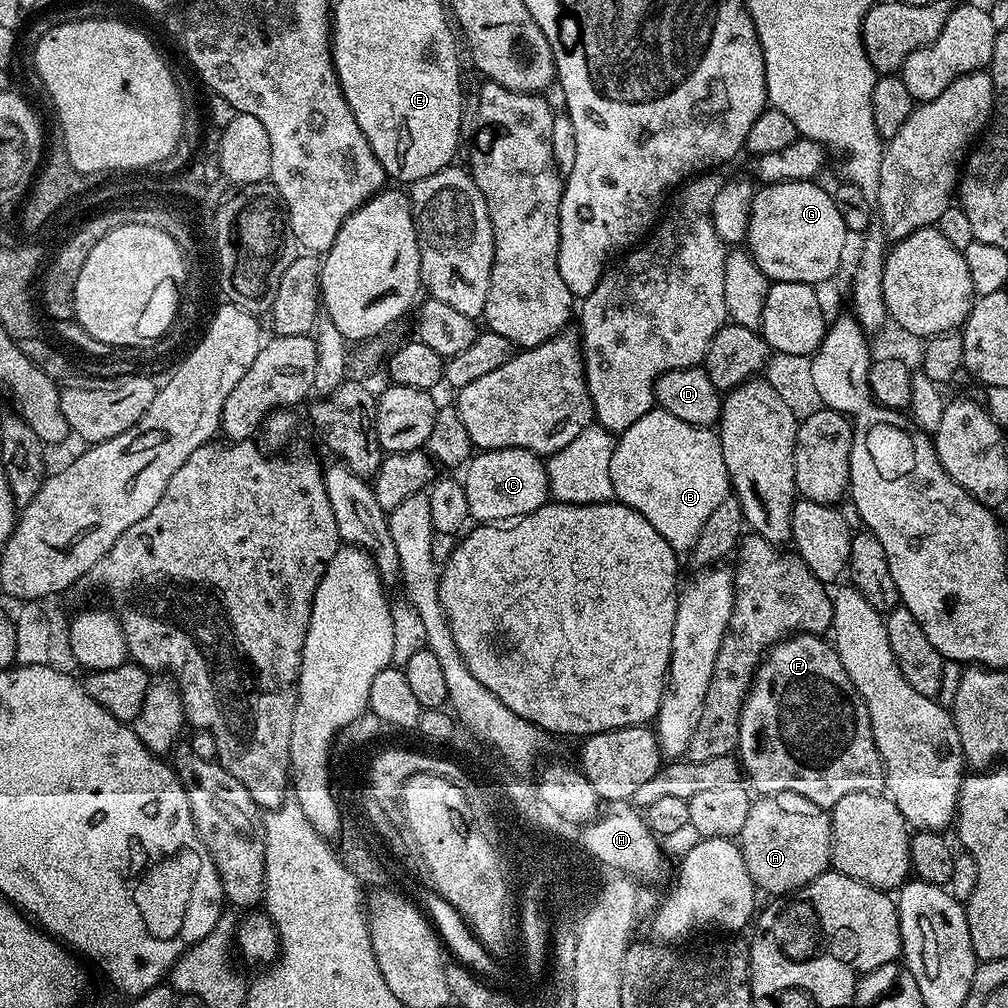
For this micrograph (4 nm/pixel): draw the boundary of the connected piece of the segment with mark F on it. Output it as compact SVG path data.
M801 632L768 649L740 711L736 752L751 791L760 796L793 792L831 810L846 794L885 791L884 763L874 742L866 702L850 682L835 647L820 634Z

